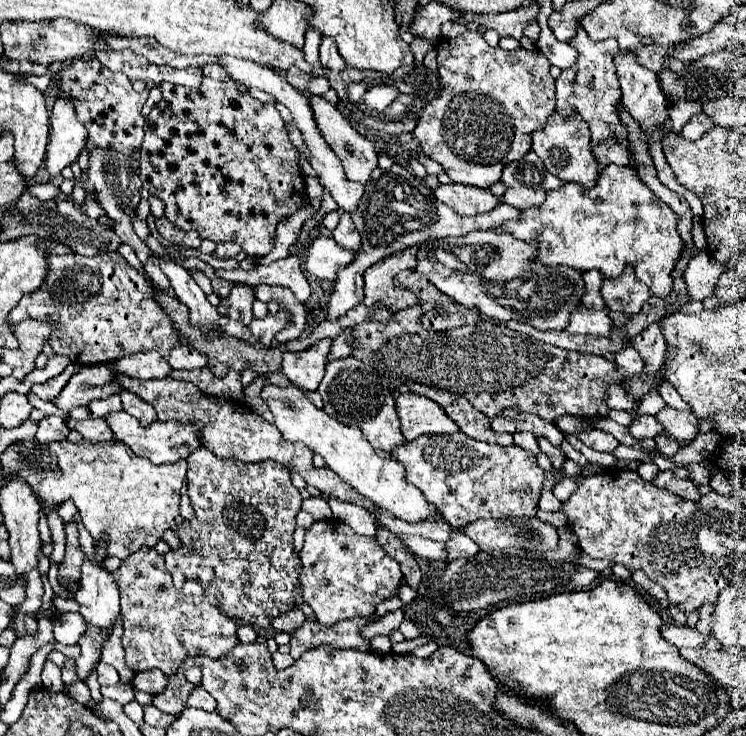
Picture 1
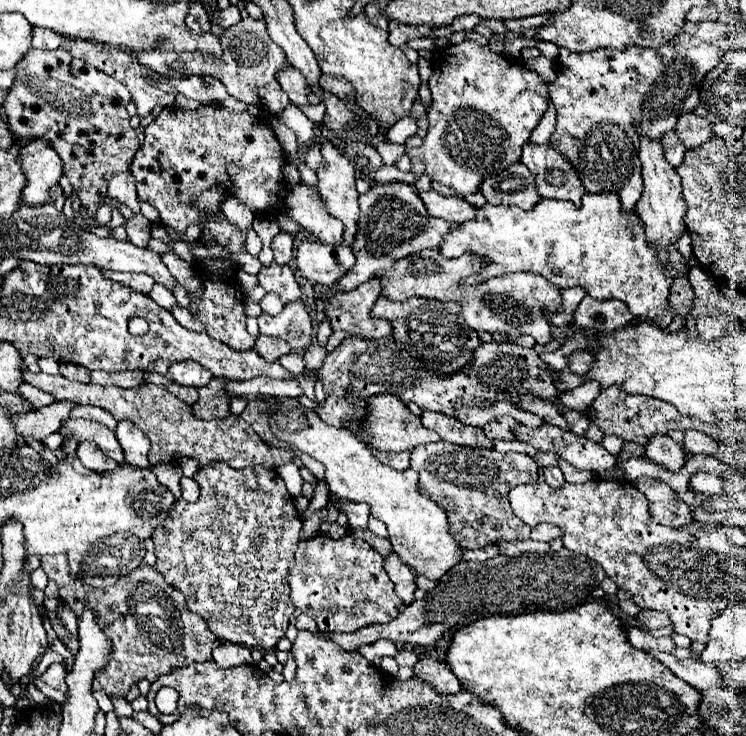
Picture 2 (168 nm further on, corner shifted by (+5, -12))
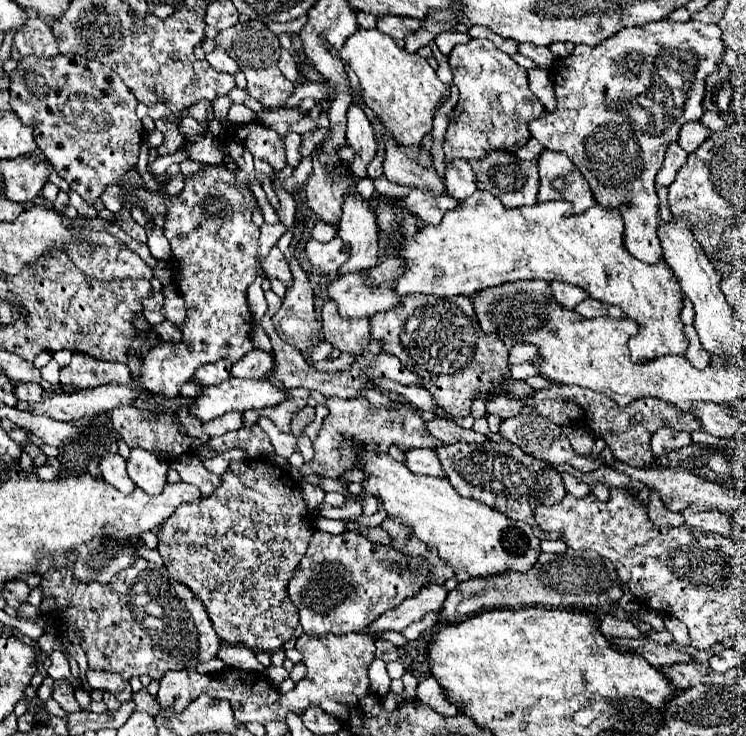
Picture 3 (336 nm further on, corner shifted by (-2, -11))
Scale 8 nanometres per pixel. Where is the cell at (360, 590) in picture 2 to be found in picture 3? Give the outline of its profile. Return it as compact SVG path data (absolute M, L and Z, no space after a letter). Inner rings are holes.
M315 531L287 591L299 609L299 623L307 635L361 633L385 611L399 607L401 601L427 587L431 583L429 571L431 565L421 557L409 557L391 545L371 543L355 531L341 535ZM315 567L321 567L321 571L315 573Z

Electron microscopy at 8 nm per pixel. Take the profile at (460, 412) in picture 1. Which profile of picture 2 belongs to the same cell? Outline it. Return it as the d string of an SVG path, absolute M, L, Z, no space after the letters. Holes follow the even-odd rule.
M422 408L422 424L430 430L434 430L442 440L458 444L458 446L478 446L478 448L494 448L494 442L486 438L482 428L462 424L460 420L446 416L442 412L432 412L428 408Z

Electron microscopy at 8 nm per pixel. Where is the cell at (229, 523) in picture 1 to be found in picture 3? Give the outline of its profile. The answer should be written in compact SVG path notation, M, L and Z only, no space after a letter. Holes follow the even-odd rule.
M263 459L233 461L215 493L201 501L183 503L161 525L157 551L163 557L169 577L187 585L193 595L203 601L221 641L229 645L245 645L255 653L273 653L293 637L299 623L297 609L287 595L287 583L305 555L313 533L315 515L309 513L303 501L301 483L293 479L287 469Z

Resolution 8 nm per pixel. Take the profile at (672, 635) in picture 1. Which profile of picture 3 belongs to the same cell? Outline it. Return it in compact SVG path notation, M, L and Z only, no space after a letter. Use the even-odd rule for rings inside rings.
M607 615L605 619L601 619L599 629L603 635L623 635L623 637L639 637L639 629L635 629L633 623L629 621L621 621L613 615Z

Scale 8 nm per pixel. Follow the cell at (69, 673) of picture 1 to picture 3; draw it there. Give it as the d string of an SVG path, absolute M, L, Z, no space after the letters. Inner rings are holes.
M59 679L59 681L53 683L53 699L55 699L67 713L79 711L79 705L77 705L75 695L73 695L73 687L71 687L67 681L63 681L63 679Z

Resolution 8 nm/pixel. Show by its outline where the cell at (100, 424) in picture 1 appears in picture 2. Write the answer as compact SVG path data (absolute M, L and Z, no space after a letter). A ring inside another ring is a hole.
M80 442L78 450L76 450L76 456L80 458L80 462L86 468L90 468L94 472L106 472L106 470L114 470L118 466L112 458L104 456L104 452L92 442Z

